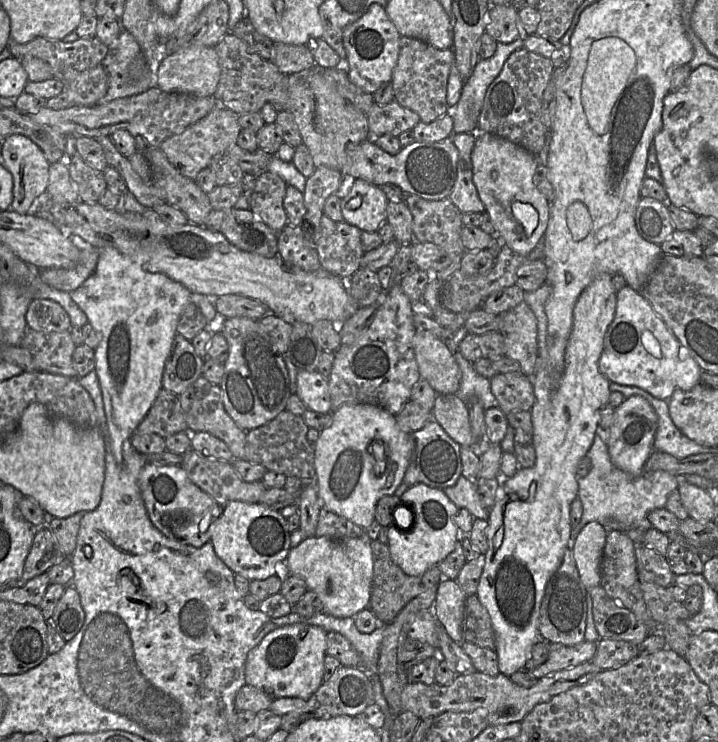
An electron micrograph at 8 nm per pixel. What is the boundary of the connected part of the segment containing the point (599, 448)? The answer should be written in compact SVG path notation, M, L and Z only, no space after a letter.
M597 429L593 443L586 456L591 460L591 469L586 477L578 477L577 497L582 503L582 516L579 523L572 527L567 549L573 552L575 540L589 522L598 522L607 533L611 531L627 532L637 528L649 512L664 508L668 495L677 489L680 477L666 471L643 472L639 477L632 477L617 468L611 461L608 447L608 431Z

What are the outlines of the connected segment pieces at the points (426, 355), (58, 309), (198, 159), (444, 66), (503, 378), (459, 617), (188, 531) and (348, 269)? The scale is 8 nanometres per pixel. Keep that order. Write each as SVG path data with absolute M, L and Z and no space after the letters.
M418 329L414 336L414 354L420 378L426 380L438 395L457 394L461 371L454 351L445 341Z
M50 299L31 301L26 313L26 324L29 328L43 333L66 331L73 327L65 309Z
M217 106L206 117L189 126L182 133L165 139L160 148L183 176L195 180L200 171L209 167L214 157L227 154L227 150L236 144L242 130L238 124L238 116L224 106Z
M402 36L399 57L392 73L394 101L415 112L420 121L430 123L447 113L447 81L455 64L455 56L450 50L437 49L423 41Z
M522 372L496 373L490 378L490 389L504 414L529 411L535 401L531 378Z
M443 578L437 584L432 612L449 637L458 644L464 642L462 623L466 597L456 580Z
M147 462L139 475L139 488L150 521L166 538L197 548L210 541L223 507L195 485L180 465Z
M323 214L317 252L321 268L342 279L350 279L361 268L365 254L359 228L336 222Z

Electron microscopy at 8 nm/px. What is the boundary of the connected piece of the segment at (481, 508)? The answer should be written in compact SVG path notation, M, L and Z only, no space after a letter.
M461 475L455 485L443 491L459 509L467 509L474 518L488 520L489 509L481 502L474 481Z

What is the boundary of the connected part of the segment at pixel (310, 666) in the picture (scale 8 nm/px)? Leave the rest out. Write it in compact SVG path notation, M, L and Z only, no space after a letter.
M305 623L284 625L272 630L248 653L245 683L263 691L272 699L309 699L323 683L326 635L323 628Z

